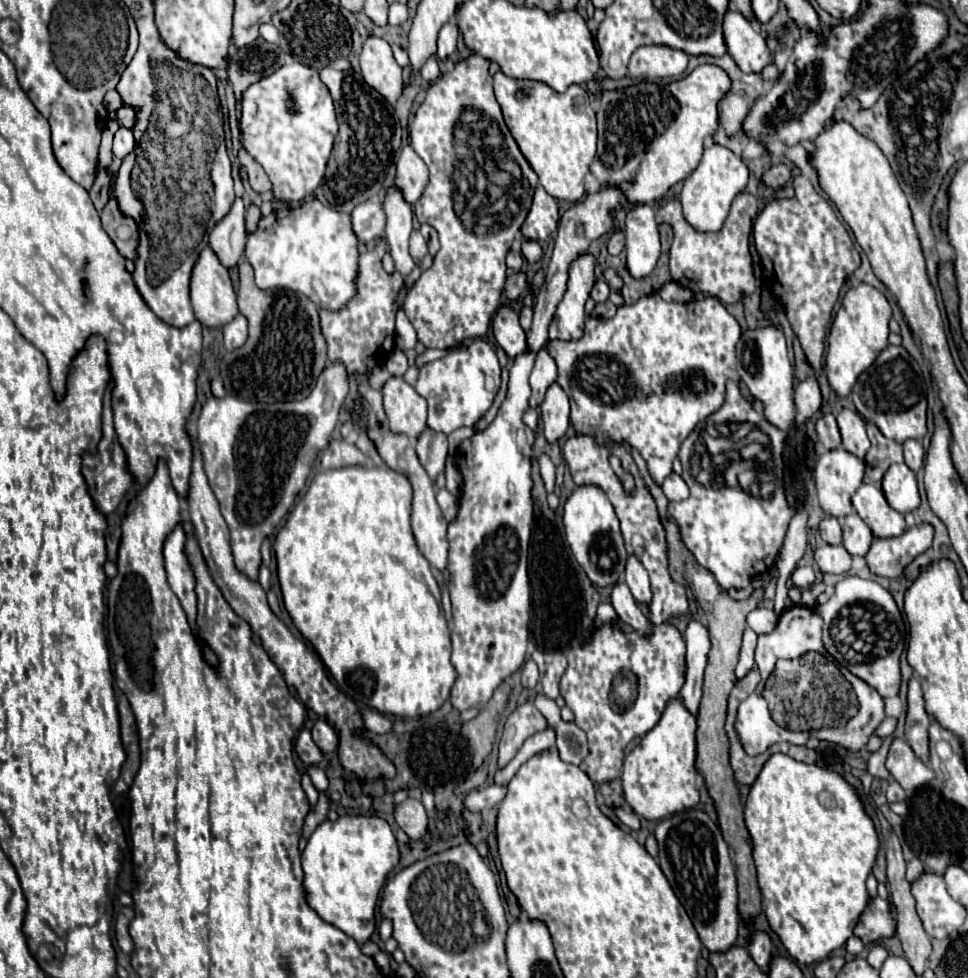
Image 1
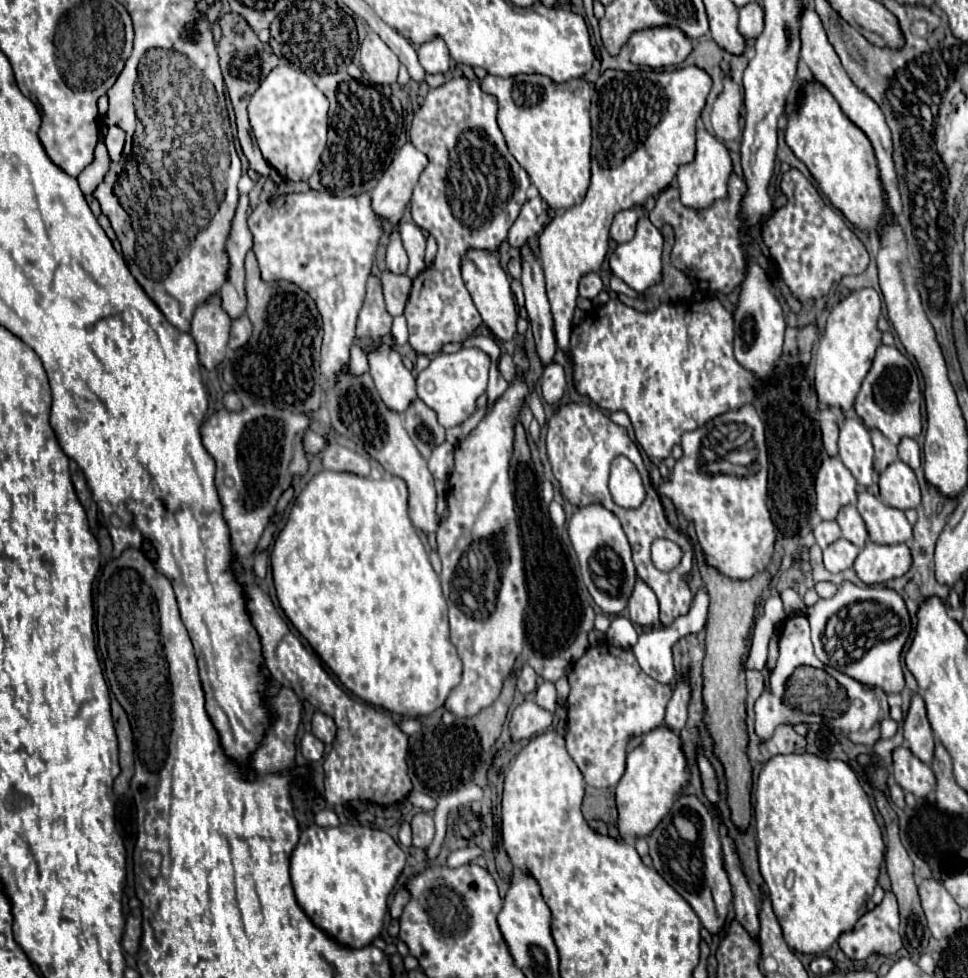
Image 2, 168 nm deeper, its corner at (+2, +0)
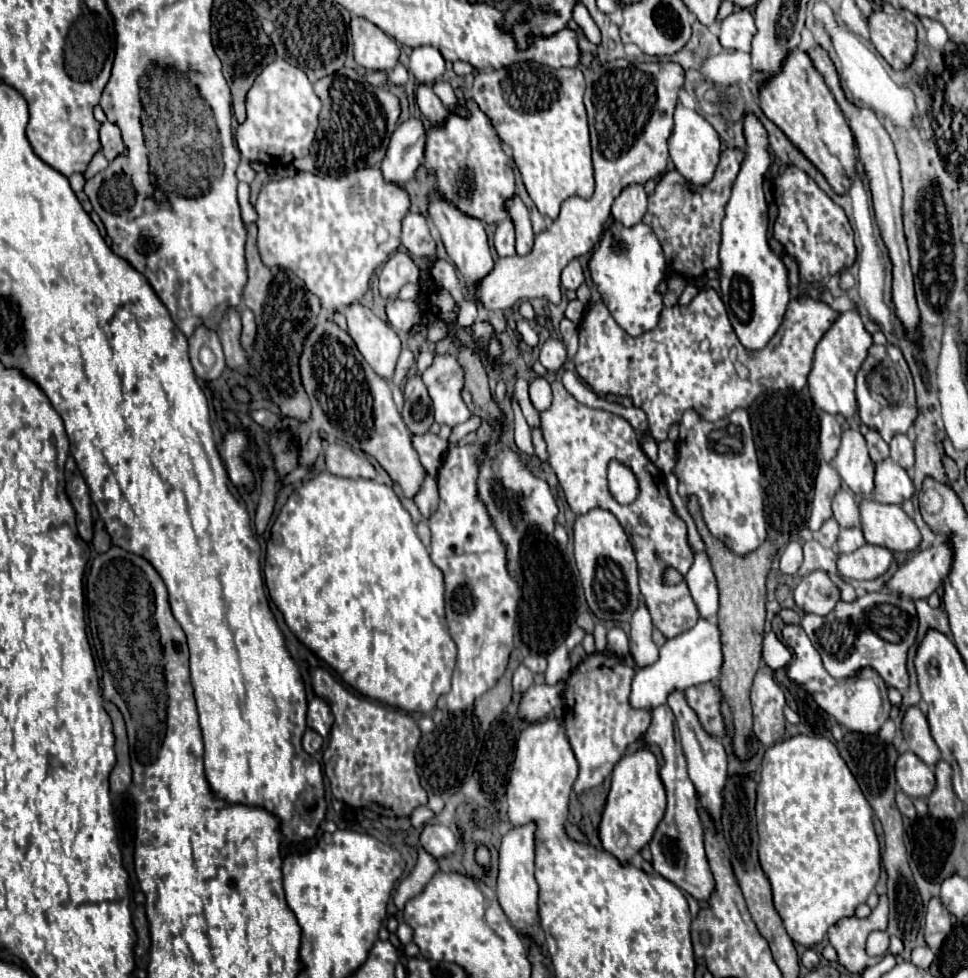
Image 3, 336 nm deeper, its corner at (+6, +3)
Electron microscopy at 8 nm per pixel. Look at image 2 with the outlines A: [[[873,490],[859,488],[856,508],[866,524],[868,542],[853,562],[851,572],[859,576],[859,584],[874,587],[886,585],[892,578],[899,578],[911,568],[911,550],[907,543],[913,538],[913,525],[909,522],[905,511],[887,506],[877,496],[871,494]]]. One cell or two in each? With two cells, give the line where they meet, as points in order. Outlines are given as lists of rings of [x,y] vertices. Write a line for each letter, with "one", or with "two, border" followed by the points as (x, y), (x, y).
A: two, border (868, 541), (883, 544), (906, 544)

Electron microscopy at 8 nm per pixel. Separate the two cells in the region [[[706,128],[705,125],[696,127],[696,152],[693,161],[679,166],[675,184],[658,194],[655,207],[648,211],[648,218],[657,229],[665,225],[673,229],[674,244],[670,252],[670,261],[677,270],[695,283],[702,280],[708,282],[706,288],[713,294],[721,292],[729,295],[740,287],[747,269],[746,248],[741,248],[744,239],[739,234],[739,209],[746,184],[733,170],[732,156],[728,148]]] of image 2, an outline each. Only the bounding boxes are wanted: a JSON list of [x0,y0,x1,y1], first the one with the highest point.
[[675,125,733,208],[648,171,747,295]]

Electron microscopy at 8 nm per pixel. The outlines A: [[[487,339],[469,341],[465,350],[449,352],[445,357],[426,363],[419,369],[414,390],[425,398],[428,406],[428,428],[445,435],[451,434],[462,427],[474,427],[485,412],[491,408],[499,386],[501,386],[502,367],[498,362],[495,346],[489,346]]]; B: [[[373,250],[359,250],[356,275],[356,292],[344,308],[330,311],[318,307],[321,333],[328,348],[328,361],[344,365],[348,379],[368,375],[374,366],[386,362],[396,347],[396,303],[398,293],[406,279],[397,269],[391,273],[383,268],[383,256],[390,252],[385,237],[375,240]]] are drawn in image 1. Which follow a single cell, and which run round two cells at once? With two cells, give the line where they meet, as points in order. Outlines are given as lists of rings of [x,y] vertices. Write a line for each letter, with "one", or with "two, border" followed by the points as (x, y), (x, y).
A: one
B: one

